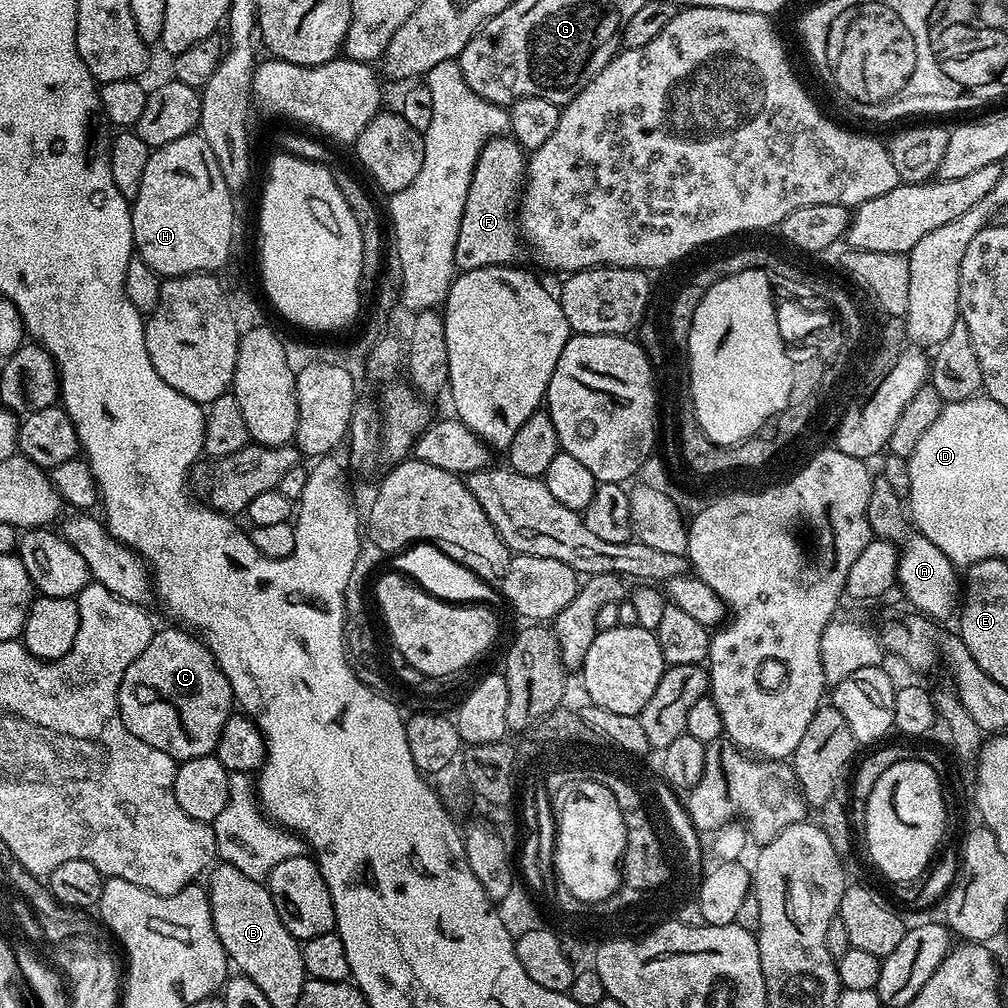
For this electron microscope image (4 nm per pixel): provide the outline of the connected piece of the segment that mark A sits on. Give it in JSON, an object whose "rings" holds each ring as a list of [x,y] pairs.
{"rings":[[[883,474],[873,477],[867,503],[867,521],[870,522],[873,535],[877,539],[891,540],[899,548],[897,583],[911,604],[917,607],[915,609],[938,622],[944,622],[951,613],[953,615],[960,602],[957,567],[934,542],[930,542],[922,533],[916,531],[904,513],[904,502],[897,498]]]}

